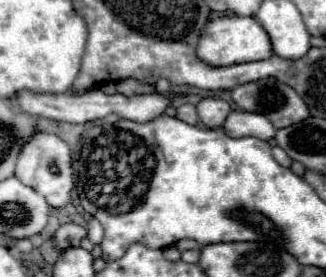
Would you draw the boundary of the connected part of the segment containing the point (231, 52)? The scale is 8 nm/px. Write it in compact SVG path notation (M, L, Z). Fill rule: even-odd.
M221 16L221 18L207 22L199 38L197 56L211 66L231 66L231 64L271 58L273 50L271 50L269 34L263 30L263 26L253 16Z

